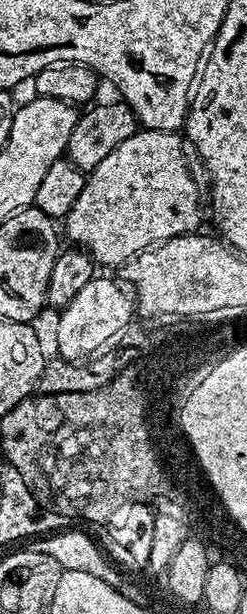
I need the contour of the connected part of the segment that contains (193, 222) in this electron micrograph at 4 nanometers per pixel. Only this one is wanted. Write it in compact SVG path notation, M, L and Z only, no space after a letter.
M139 129L138 133L128 136L128 140L124 140L124 144L120 144L120 148L112 148L112 152L108 152L108 156L104 156L104 160L100 160L100 164L96 164L96 168L89 171L86 183L84 184L84 192L80 192L76 204L72 204L72 208L67 212L64 219L64 234L71 238L75 247L81 248L94 259L99 267L115 266L121 268L126 265L130 259L134 258L142 250L149 250L152 246L159 246L162 242L172 240L181 234L192 234L199 229L198 226L202 222L202 206L204 210L204 198L198 195L198 182L190 175L190 170L186 167L186 154L182 151L184 142L177 133L168 130L144 130Z

